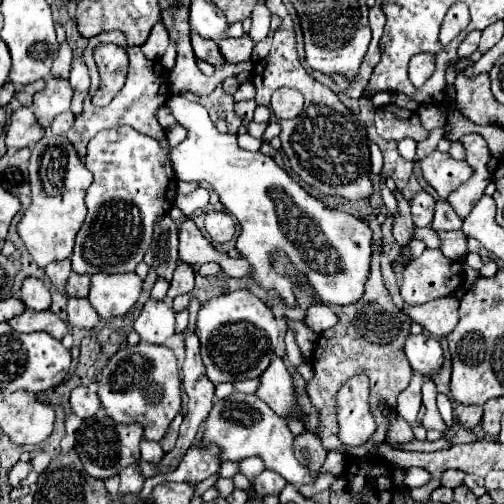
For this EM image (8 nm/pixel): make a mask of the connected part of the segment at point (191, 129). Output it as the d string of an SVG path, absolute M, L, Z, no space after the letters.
M184 95L168 99L168 107L176 121L186 127L186 139L172 149L172 167L180 181L208 181L220 197L220 203L232 213L242 231L236 239L238 253L250 263L252 279L266 291L276 291L287 307L295 307L292 281L278 273L266 273L270 255L282 249L290 261L304 271L316 295L324 303L350 305L356 303L370 273L372 229L366 221L328 207L320 199L306 193L270 155L250 153L238 147L230 133L220 133L208 117L208 111Z

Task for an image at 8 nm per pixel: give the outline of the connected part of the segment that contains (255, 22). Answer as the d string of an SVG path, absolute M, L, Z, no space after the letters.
M256 5L256 9L252 11L252 29L248 33L252 37L252 41L262 41L268 35L270 17L272 17L272 13L268 11L266 5Z

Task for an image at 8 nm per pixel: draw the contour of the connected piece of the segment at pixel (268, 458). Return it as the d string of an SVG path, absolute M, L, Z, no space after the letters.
M232 393L228 399L216 403L212 413L208 415L204 433L206 435L202 437L202 441L216 443L222 449L222 461L242 461L246 457L258 455L264 459L266 469L280 473L288 483L292 483L296 487L306 485L306 483L314 483L314 479L316 479L316 477L310 477L308 471L296 461L294 451L292 451L294 435L290 433L288 423L282 417L278 417L256 395Z

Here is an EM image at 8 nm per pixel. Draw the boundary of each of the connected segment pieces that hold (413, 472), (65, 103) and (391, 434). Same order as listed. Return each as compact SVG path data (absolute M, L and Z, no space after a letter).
M410 467L410 469L406 469L404 485L406 485L408 489L412 489L412 487L420 487L420 485L426 485L428 481L430 481L430 475L428 475L424 469L420 469L420 467Z
M50 77L46 81L44 89L40 89L34 95L32 111L38 119L38 123L46 129L58 113L68 111L70 101L72 101L72 87L68 85L68 79Z
M386 413L386 415L390 419L390 427L388 427L388 443L390 445L394 445L394 443L406 443L406 441L410 441L414 437L410 425L400 415L394 415L394 417L390 413Z

